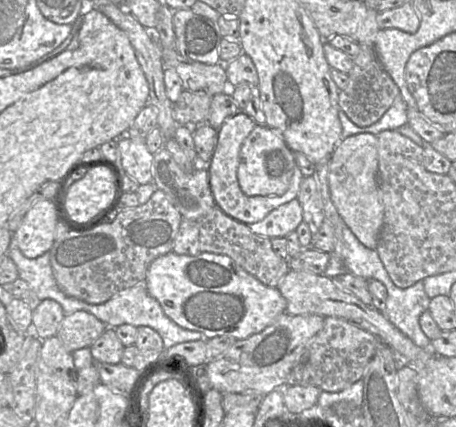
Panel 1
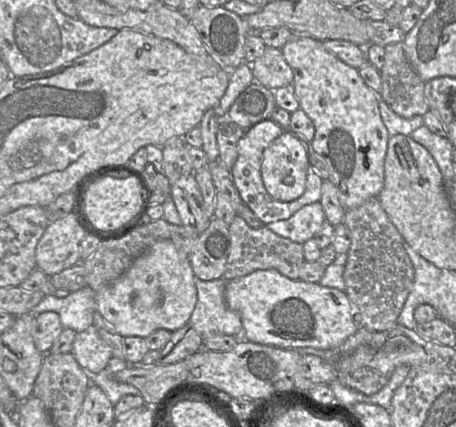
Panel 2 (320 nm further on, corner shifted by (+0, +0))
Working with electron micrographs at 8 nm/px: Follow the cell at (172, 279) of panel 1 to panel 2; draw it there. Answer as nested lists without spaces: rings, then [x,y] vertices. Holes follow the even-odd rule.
[[[273,269],[256,270],[227,281],[224,297],[227,306],[241,318],[242,338],[258,344],[332,349],[342,345],[359,330],[345,291],[300,279],[291,280]]]

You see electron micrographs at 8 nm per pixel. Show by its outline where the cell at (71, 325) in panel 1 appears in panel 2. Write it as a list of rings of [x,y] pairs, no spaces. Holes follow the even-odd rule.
[[[94,325],[76,334],[71,352],[79,365],[90,375],[96,375],[113,366],[112,350]]]

